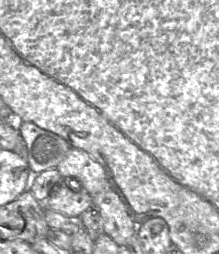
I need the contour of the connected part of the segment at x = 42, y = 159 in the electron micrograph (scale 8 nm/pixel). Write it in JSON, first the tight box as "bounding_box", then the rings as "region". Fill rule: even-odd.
{"bounding_box":[18,122,72,182],"region":[[[19,122],[18,129],[26,144],[30,182],[40,172],[56,168],[72,147],[58,134],[40,128],[33,122]]]}

